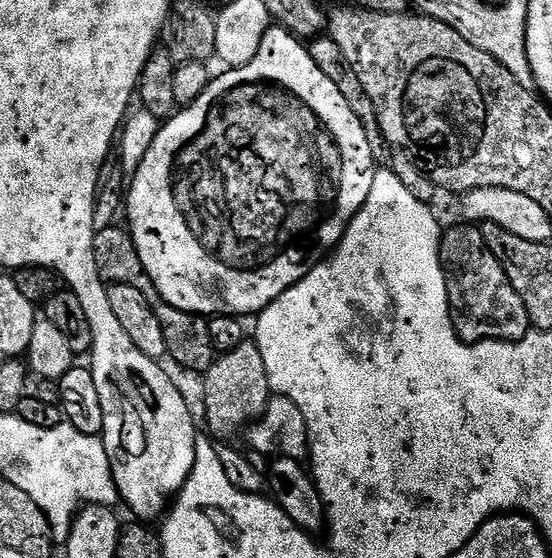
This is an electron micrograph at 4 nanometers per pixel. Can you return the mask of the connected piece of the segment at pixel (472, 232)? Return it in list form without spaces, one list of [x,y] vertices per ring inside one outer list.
[[[474,225],[465,226],[447,226],[443,230],[442,244],[436,256],[442,262],[456,333],[465,343],[483,343],[489,339],[515,343],[532,329],[528,309],[524,309],[520,293],[512,289],[512,281],[508,281],[500,261],[496,261],[492,249],[488,249],[481,230]]]

